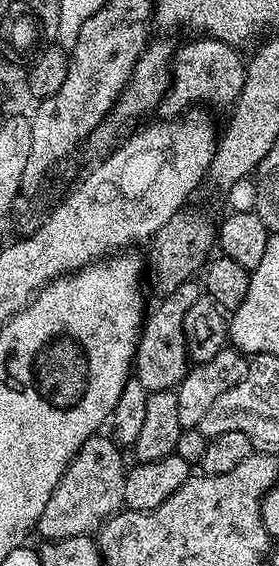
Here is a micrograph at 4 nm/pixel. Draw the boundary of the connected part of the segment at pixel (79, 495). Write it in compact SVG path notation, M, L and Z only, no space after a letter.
M97 432L93 434L82 448L72 457L72 463L66 468L62 480L58 480L58 488L54 488L54 496L46 508L42 508L42 516L38 520L36 530L44 540L69 538L70 536L91 535L124 506L122 484L126 473L126 461L120 455L121 447L111 437Z

